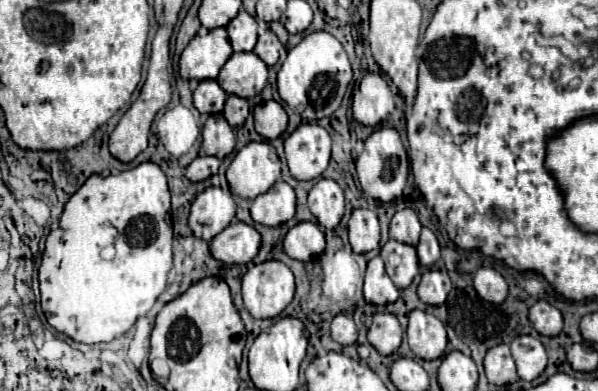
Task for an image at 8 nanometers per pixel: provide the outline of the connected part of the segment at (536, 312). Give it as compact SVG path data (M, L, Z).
M538 300L534 306L530 306L528 314L532 326L544 334L544 336L556 336L562 330L562 314L558 308L554 308L546 300Z

